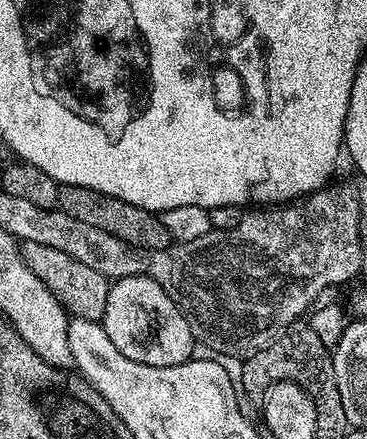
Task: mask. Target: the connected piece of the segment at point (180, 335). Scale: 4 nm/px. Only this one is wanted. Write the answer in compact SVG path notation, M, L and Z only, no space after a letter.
M146 274L111 281L101 323L112 344L116 344L128 360L136 360L140 364L175 366L189 362L195 353L194 333L182 315L182 309L172 300L172 296L168 296L168 292L164 292L164 288L160 288L160 284L156 284L156 280Z

